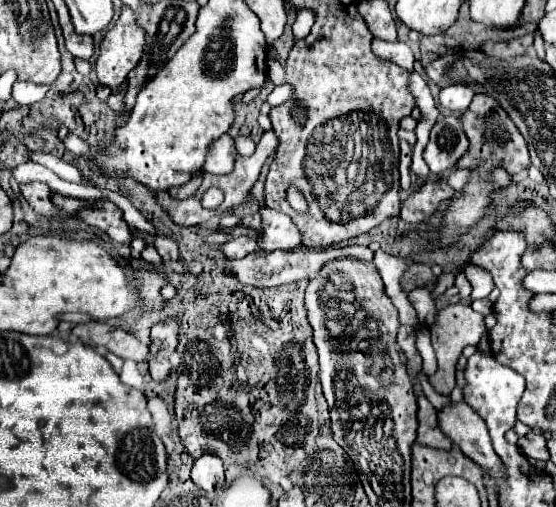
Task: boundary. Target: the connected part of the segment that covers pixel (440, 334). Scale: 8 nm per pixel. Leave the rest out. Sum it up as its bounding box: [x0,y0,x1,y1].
[430,304,486,396]

